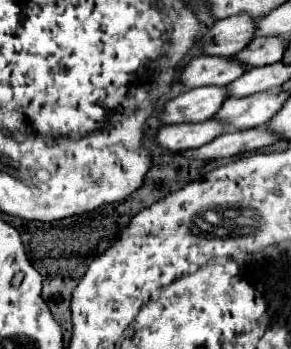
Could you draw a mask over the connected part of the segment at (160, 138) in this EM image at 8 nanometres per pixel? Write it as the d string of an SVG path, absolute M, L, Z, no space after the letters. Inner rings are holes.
M209 119L203 123L189 123L189 125L169 125L161 127L155 135L155 143L169 151L185 151L201 147L221 135L227 127Z

